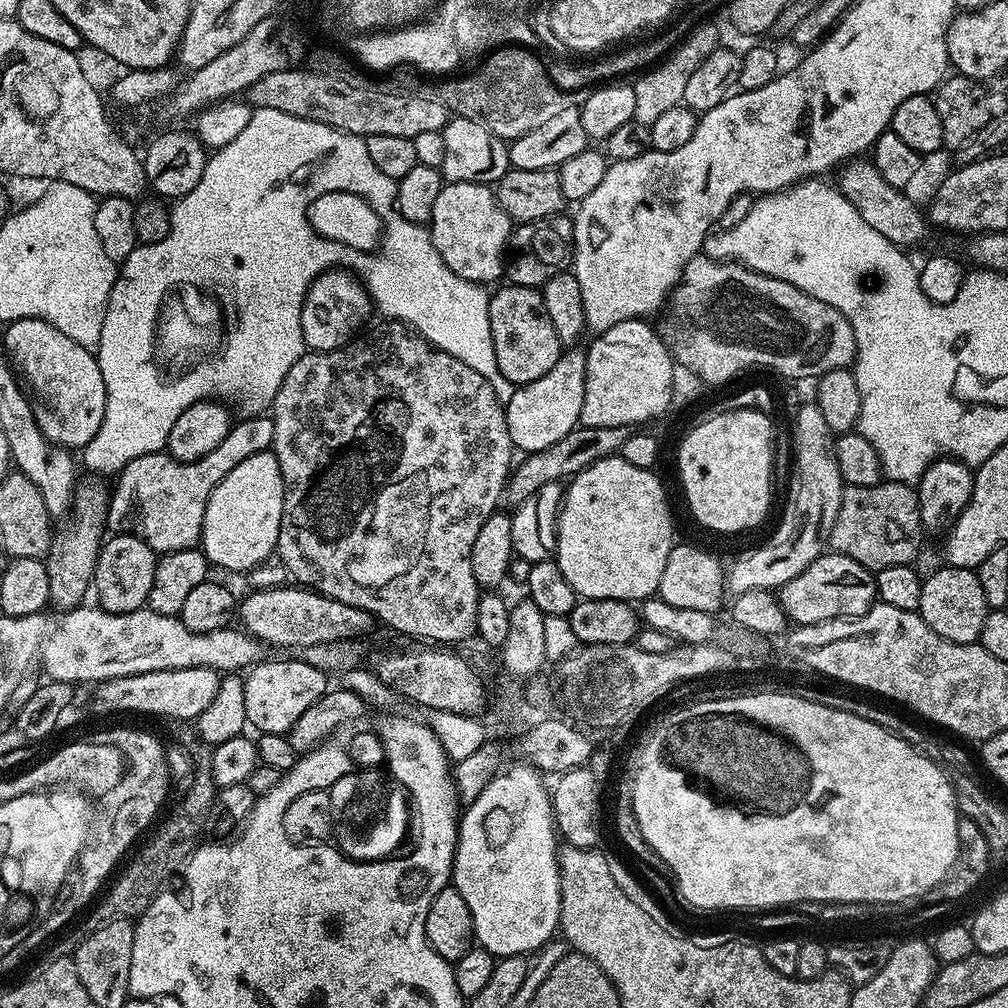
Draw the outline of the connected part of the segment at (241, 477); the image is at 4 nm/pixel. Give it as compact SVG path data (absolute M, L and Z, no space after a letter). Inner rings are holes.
M276 453L250 454L210 494L206 502L204 525L200 531L199 547L209 565L225 568L228 572L248 572L256 568L276 551L278 530L282 526L284 483Z

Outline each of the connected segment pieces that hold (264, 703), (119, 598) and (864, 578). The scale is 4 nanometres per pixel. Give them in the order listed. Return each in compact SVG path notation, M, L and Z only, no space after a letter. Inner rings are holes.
M265 658L259 664L247 669L244 676L246 690L246 718L251 727L257 728L257 733L285 735L298 722L298 717L309 706L314 706L318 698L329 691L329 677L314 666L310 666L299 658L293 660L271 660Z
M112 534L100 546L100 557L96 563L94 581L95 603L114 614L126 614L145 607L150 594L150 586L154 586L154 570L157 553L152 551L142 538L127 534Z
M828 550L823 556L814 558L798 578L790 578L790 582L783 584L778 590L778 599L785 617L796 626L861 616L877 603L876 577L869 568L854 562L854 558Z

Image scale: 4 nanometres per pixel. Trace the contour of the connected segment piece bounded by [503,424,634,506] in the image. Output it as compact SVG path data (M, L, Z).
M623 424L622 426L577 426L572 428L570 434L566 434L566 438L558 438L558 442L554 442L554 446L546 446L546 450L529 452L523 457L524 461L521 464L519 461L515 465L505 487L503 499L505 501L509 500L509 505L512 506L521 504L526 502L526 498L530 498L530 494L534 494L534 490L538 490L538 486L567 481L582 470L586 470L586 466L590 466L607 456L617 455L622 442L626 442L626 438L630 438L633 431L634 428L631 424Z

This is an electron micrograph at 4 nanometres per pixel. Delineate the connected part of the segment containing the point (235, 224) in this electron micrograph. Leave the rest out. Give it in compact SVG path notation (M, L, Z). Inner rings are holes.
M256 108L250 118L250 123L243 128L242 134L238 134L238 138L234 138L234 142L226 142L226 146L215 149L209 155L206 166L202 170L202 178L198 178L198 186L194 186L194 190L190 190L190 194L179 197L175 201L176 208L174 204L171 209L172 225L170 226L170 234L166 234L166 238L162 238L162 242L154 242L153 244L137 243L135 250L132 251L136 255L136 316L106 316L104 319L108 323L108 340L100 340L100 345L95 348L94 355L98 366L102 370L102 382L106 382L106 414L102 418L102 426L98 430L98 434L94 434L94 438L90 438L90 442L82 450L84 464L92 471L89 473L112 478L119 474L130 462L134 462L134 458L142 458L142 454L165 451L170 438L170 429L174 427L174 422L178 422L182 410L194 406L196 400L237 395L244 400L245 413L260 414L271 409L272 400L278 394L286 374L290 374L290 366L294 366L294 362L298 362L298 358L304 355L306 351L302 338L302 306L306 294L312 283L323 272L330 272L339 268L351 270L360 277L364 287L368 290L369 296L372 297L375 311L384 315L381 317L392 322L399 322L415 330L435 348L441 348L446 354L458 358L458 362L466 362L466 366L478 370L478 374L482 374L482 378L486 378L490 382L494 394L502 402L506 402L516 393L517 385L511 384L506 378L502 378L502 374L498 370L498 358L494 358L494 342L490 338L490 314L488 313L489 293L481 285L470 282L466 278L458 278L458 274L454 274L454 280L418 280L418 292L416 292L416 238L414 240L410 236L405 238L403 240L404 245L400 247L400 250L386 250L386 242L381 238L378 245L383 254L374 256L365 254L362 250L356 233L358 230L357 223L347 221L344 218L338 222L322 222L322 198L329 196L334 190L352 190L352 186L350 186L350 184L354 184L352 180L358 180L358 182L362 180L366 184L366 176L372 176L372 174L376 174L376 163L370 158L370 150L366 150L365 137L355 136L349 132L339 132L338 129L326 126L322 122L298 118L294 114L286 114L282 110L274 110L273 108ZM179 284L197 284L200 288L209 288L220 299L220 308L224 311L224 320L228 323L229 332L224 336L224 349L220 352L220 360L208 360L205 364L198 365L189 376L176 376L173 380L163 380L160 377L159 370L156 369L155 362L152 361L152 355L155 357L158 352L157 332L124 332L124 320L128 320L128 324L132 324L132 328L148 328L148 324L158 324L162 309L169 299L167 296ZM428 286L442 286L442 308L440 308L440 304L436 308L436 302L440 302L440 292L436 292L434 288L428 288Z

